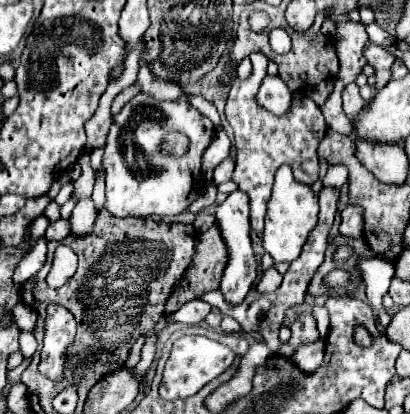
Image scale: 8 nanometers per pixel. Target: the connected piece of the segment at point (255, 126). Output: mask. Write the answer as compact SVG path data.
M252 52L252 74L246 80L234 80L226 102L226 118L234 130L236 146L236 168L232 180L242 192L250 196L250 224L252 232L260 234L264 230L266 204L270 200L274 174L280 164L294 168L296 180L302 184L314 184L318 180L318 144L326 136L328 126L324 122L322 110L310 98L300 98L292 102L292 108L284 116L274 116L256 104L255 96L267 74L268 58L262 52Z

